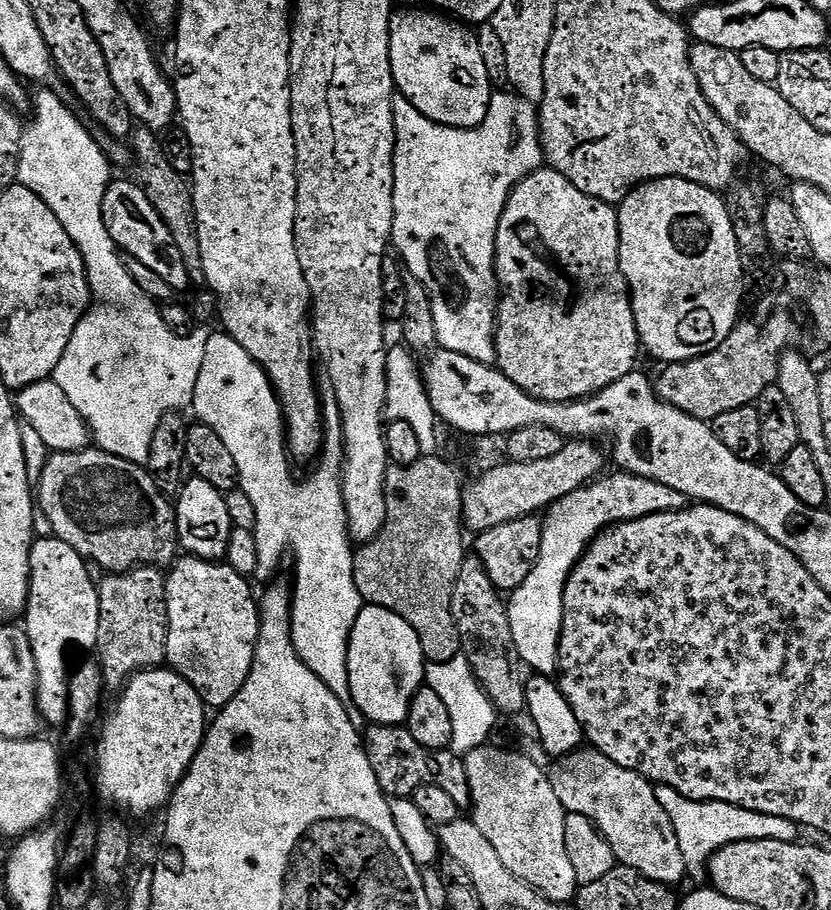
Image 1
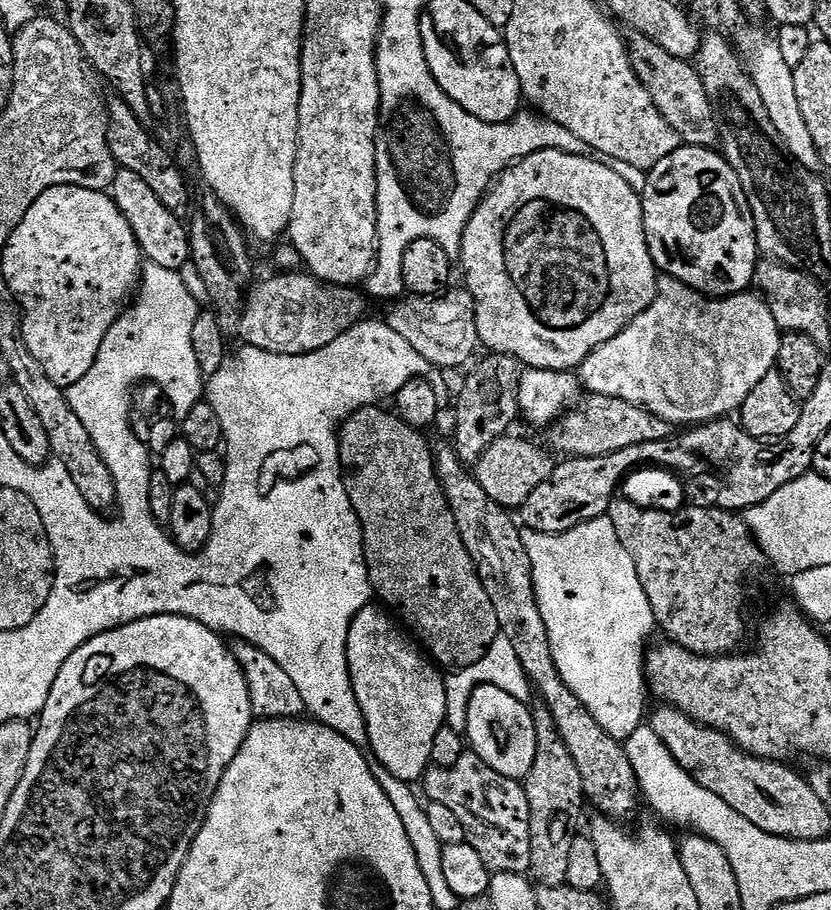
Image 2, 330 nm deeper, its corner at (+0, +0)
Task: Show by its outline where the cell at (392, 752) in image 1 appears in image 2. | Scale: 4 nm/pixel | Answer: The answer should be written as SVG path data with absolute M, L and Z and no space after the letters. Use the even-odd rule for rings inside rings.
M466 750L458 763L449 768L429 767L424 773L422 781L423 795L431 803L446 806L462 822L467 843L481 855L485 865L492 874L509 872L510 874L524 874L530 866L530 802L526 798L523 783L518 780L506 778L506 774L498 774L498 770L490 770L482 758L471 750Z

